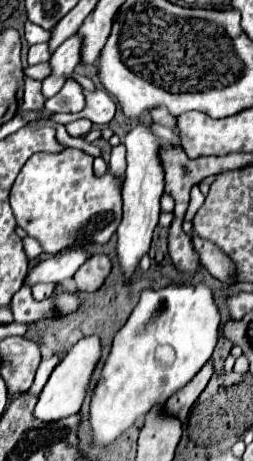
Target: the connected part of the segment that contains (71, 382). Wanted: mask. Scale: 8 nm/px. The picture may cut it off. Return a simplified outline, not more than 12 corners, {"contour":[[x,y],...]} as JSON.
{"contour":[[97,335],[79,339],[53,369],[33,415],[79,413],[101,359]]}

